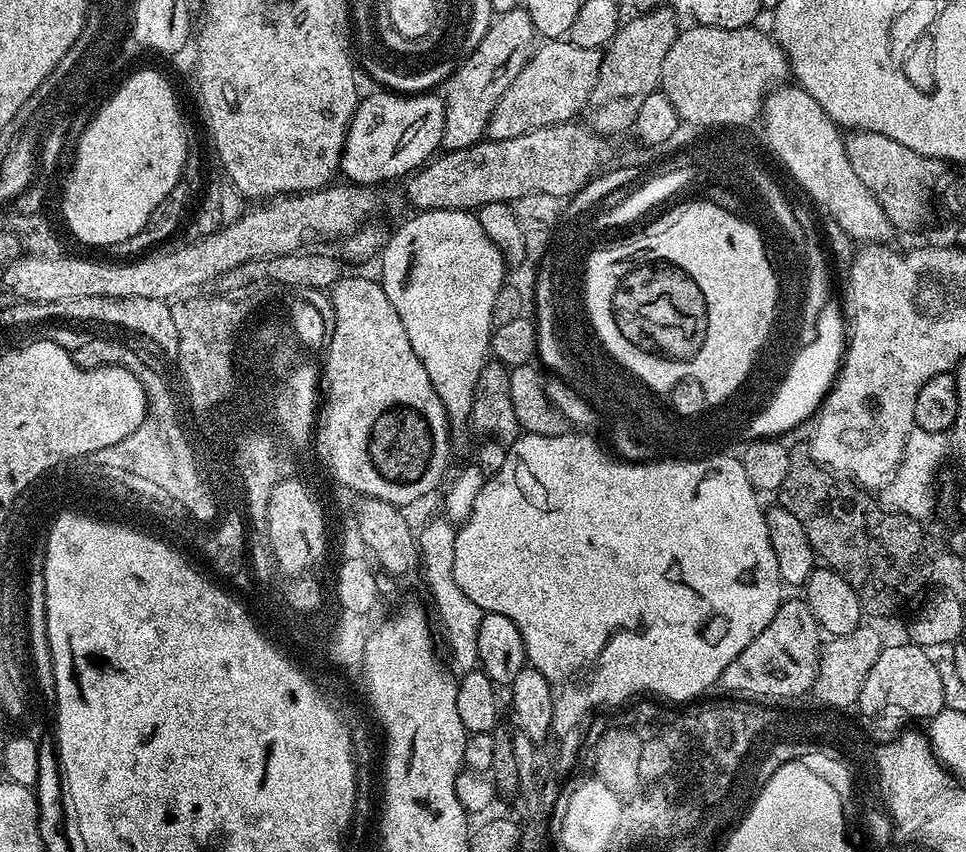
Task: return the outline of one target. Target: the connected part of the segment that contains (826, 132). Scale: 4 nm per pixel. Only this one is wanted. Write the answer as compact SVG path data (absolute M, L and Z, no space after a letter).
M788 87L771 89L764 100L768 103L768 131L773 147L786 156L792 172L803 181L811 195L832 208L847 239L864 244L888 244L894 235L890 218L886 218L882 206L870 190L866 190L858 174L854 174L841 129L828 119L822 106L805 88Z

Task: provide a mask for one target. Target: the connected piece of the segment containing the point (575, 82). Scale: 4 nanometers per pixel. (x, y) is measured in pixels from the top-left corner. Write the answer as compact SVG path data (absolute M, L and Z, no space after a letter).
M567 39L541 43L524 63L524 68L510 82L510 90L498 98L490 114L487 139L505 140L530 130L548 128L551 124L567 124L575 121L586 108L586 97L592 93L594 79L594 52L583 49Z

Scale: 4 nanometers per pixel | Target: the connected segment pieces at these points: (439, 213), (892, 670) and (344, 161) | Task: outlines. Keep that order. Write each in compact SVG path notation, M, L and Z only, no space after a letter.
M429 208L412 215L416 216L410 217L405 224L398 225L396 233L385 239L378 256L378 282L384 287L386 298L390 298L390 306L394 306L398 318L402 318L402 326L406 326L406 338L410 338L410 346L414 354L418 354L418 362L422 362L448 415L451 435L456 437L463 434L464 428L466 432L469 427L468 419L476 383L490 356L494 302L506 284L506 258L500 253L500 247L486 234L479 215L471 211Z
M913 642L905 643L881 647L878 662L870 666L870 674L866 674L866 682L862 682L859 715L880 728L877 733L880 738L899 733L905 726L911 725L908 724L911 720L927 722L946 706L944 676L939 666L928 657L929 649Z
M392 90L365 95L356 105L356 112L344 139L344 152L340 155L340 172L345 181L369 186L383 185L383 180L407 177L421 169L437 155L444 139L444 102L434 94L397 94Z

